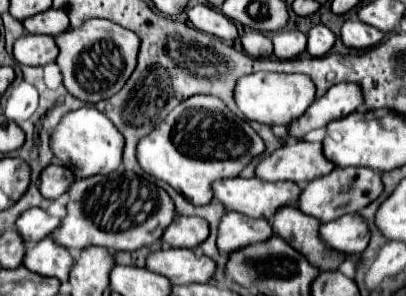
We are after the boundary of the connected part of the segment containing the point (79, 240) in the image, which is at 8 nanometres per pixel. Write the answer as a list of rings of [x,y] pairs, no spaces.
[[[115,170],[107,176],[75,180],[69,188],[71,202],[61,226],[51,234],[53,240],[71,250],[103,246],[111,252],[137,250],[159,240],[175,218],[175,204],[157,184],[129,170]]]

